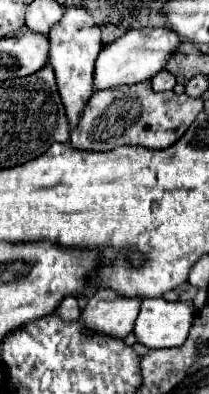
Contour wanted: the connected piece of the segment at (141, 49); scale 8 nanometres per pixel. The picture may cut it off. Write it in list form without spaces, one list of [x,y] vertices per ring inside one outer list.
[[[138,28],[128,30],[120,38],[112,40],[102,48],[94,64],[94,90],[116,88],[124,84],[138,84],[150,80],[156,72],[164,70],[168,58],[172,56],[174,48],[180,44],[178,34],[168,28]]]

